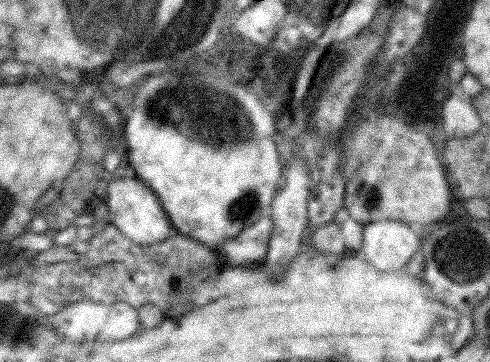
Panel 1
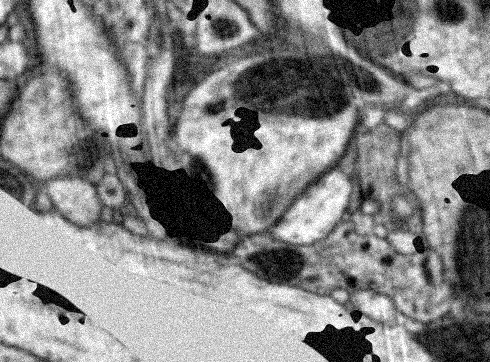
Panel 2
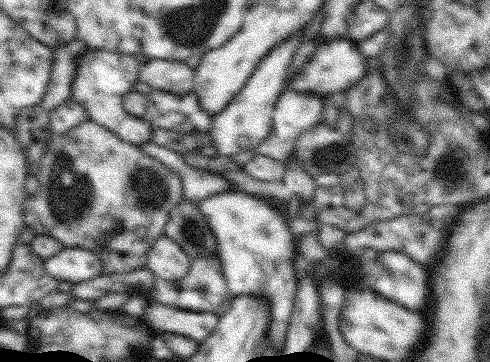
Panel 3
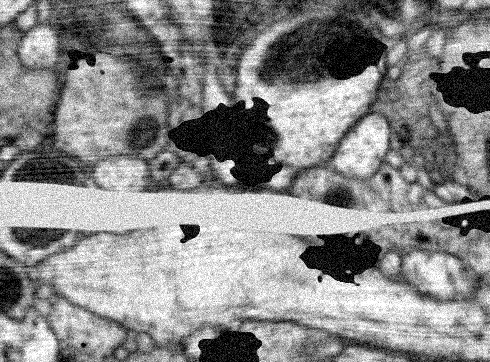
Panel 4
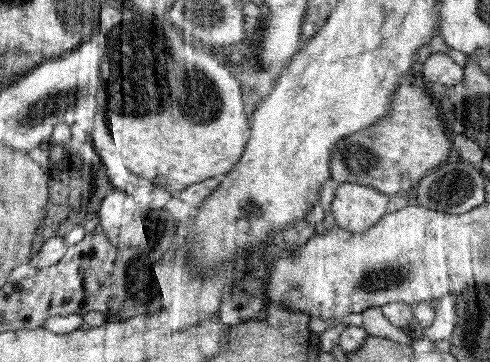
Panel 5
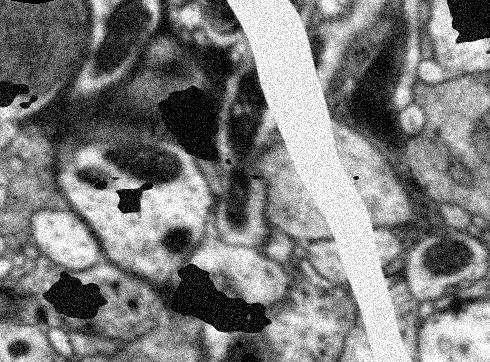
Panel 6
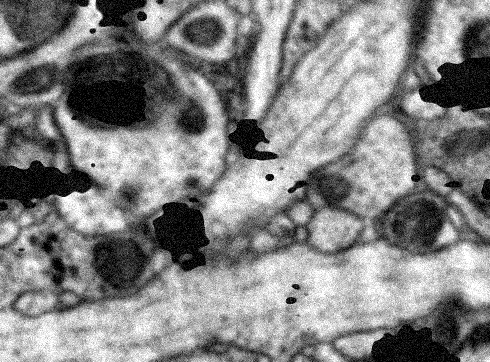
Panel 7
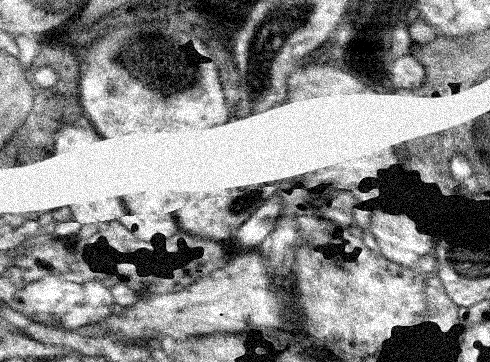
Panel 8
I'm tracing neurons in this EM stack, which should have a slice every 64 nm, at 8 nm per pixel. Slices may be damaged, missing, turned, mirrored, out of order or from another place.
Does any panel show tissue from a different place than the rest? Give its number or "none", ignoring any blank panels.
3

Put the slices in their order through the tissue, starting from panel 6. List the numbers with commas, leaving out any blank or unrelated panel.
6, 8, 1, 4, 2, 7, 5

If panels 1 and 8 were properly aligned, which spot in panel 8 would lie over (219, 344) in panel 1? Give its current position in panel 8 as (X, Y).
(188, 315)

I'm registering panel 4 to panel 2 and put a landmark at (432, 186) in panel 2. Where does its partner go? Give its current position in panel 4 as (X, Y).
(467, 117)

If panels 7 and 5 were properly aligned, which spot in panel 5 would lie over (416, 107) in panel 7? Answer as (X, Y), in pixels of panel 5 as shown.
(430, 71)

